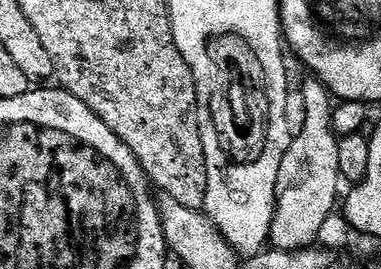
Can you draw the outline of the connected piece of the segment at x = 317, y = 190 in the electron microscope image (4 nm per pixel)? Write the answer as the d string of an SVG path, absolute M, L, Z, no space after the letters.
M308 79L299 84L303 102L307 105L307 119L303 122L303 130L293 137L287 154L283 154L283 166L279 166L277 209L269 231L269 244L279 250L312 248L318 243L323 222L334 215L336 204L338 207L337 187L343 183L337 145L339 137L333 128L334 97L320 80Z

